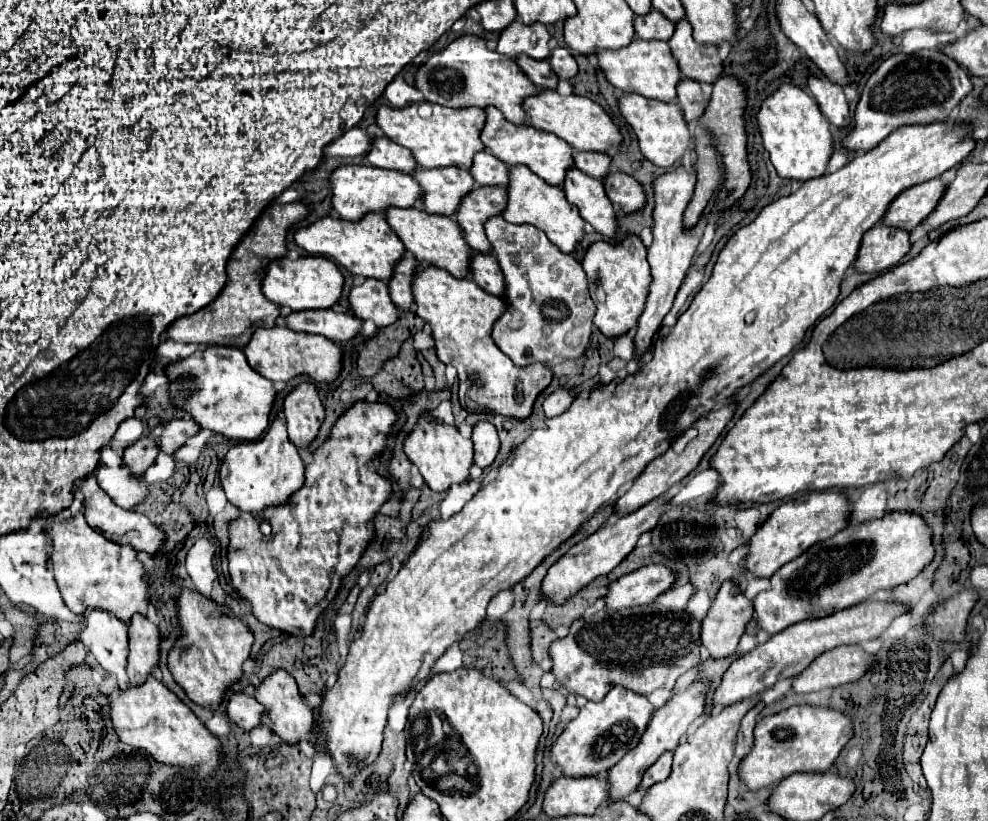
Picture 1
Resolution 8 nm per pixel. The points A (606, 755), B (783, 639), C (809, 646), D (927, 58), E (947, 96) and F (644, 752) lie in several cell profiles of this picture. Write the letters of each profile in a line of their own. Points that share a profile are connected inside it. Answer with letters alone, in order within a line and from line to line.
A
B C
D E
F

